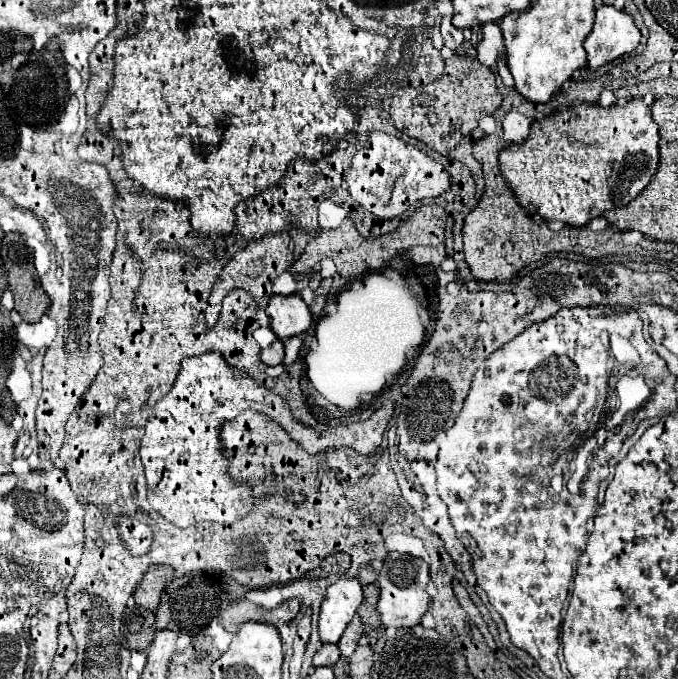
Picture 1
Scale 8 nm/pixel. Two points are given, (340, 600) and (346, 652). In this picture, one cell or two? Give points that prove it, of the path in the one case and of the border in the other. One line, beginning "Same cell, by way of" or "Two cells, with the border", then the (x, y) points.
Two cells, with the border (337, 644), (343, 631), (348, 627), (349, 621), (356, 614)

